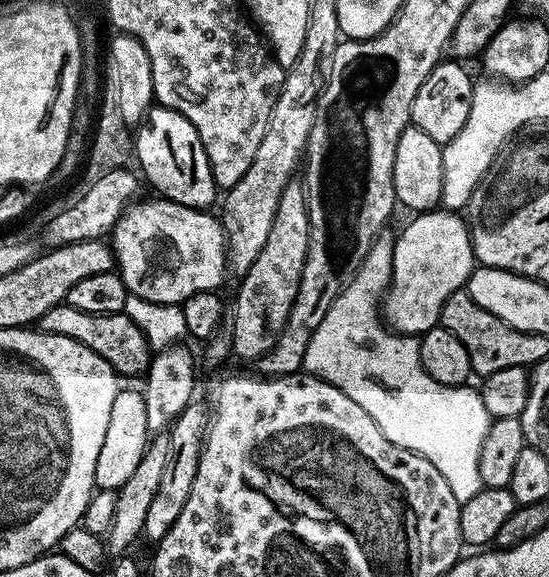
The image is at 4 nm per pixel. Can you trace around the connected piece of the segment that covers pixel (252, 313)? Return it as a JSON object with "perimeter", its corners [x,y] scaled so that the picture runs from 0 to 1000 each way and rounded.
{"perimeter":[[[532,315],[519,322],[512,350],[505,350],[505,371],[490,397],[490,412],[468,454],[434,487],[435,508],[428,513],[428,542],[419,542],[424,565],[423,612],[443,624],[470,626],[501,598],[501,588],[515,577],[526,537],[541,516],[548,475],[556,468],[556,447],[563,433],[563,371],[554,321]]]}

